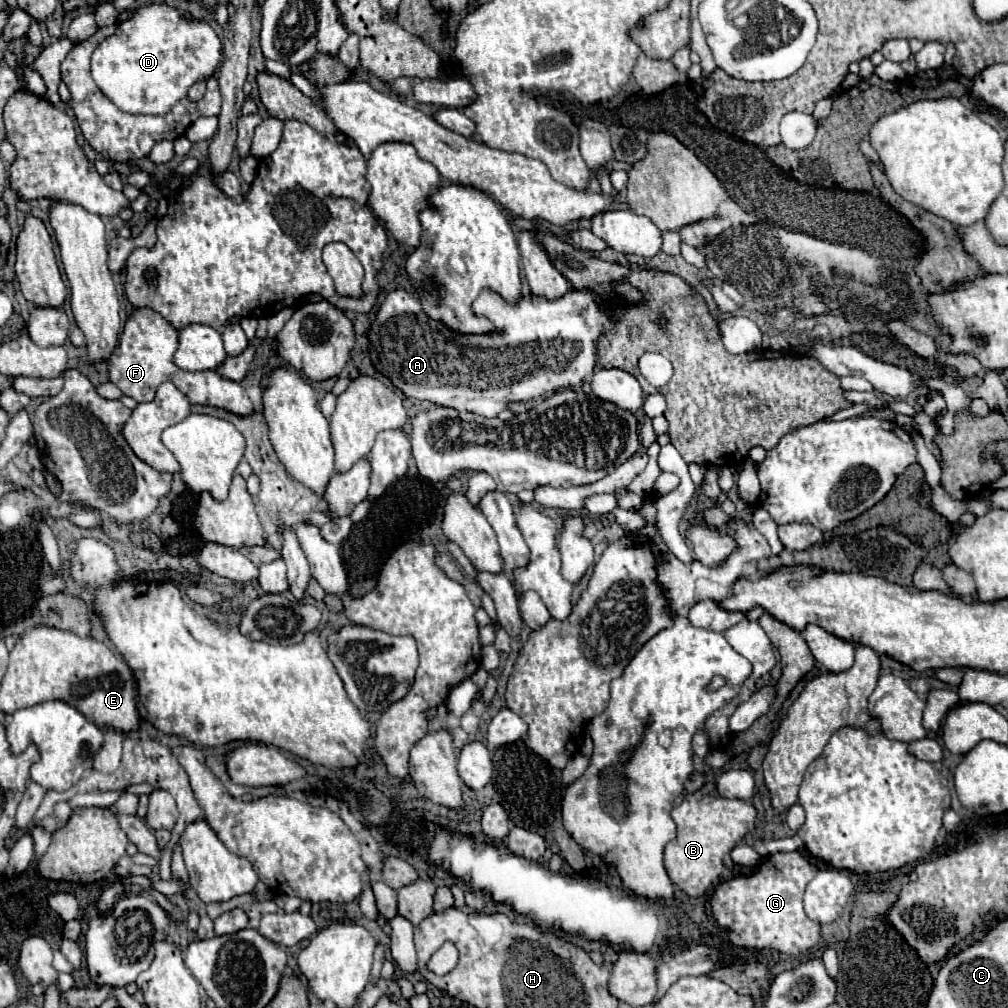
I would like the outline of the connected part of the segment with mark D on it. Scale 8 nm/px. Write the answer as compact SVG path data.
M146 4L146 6L140 6L136 10L132 10L130 18L120 22L116 32L112 36L108 36L106 40L102 40L96 50L92 52L92 78L94 82L98 84L98 88L102 90L102 94L112 102L116 104L122 112L128 112L128 114L166 114L172 110L172 106L182 100L186 94L188 94L188 88L198 82L198 80L210 80L214 76L214 70L216 66L220 64L222 60L222 44L220 44L220 38L218 34L214 32L214 28L204 22L204 20L198 20L198 18L192 18L192 14L188 10L182 10L182 8L176 8L176 6L168 6L168 4Z

